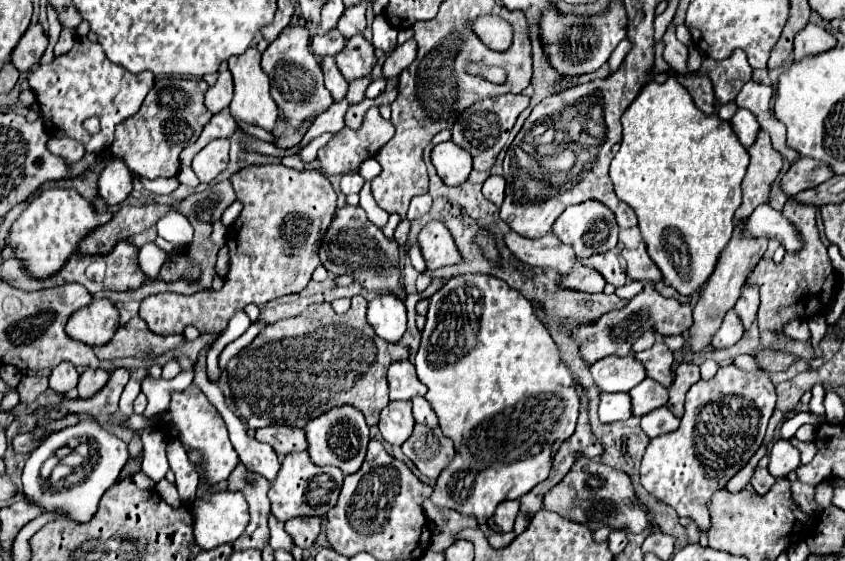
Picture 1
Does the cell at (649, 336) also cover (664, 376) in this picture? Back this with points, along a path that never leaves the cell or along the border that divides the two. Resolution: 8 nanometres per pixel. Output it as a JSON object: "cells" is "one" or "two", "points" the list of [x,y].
{"cells":"two","points":[[634,353],[646,351],[646,349],[649,349],[651,346],[654,346],[654,343],[656,342],[658,336]]}

